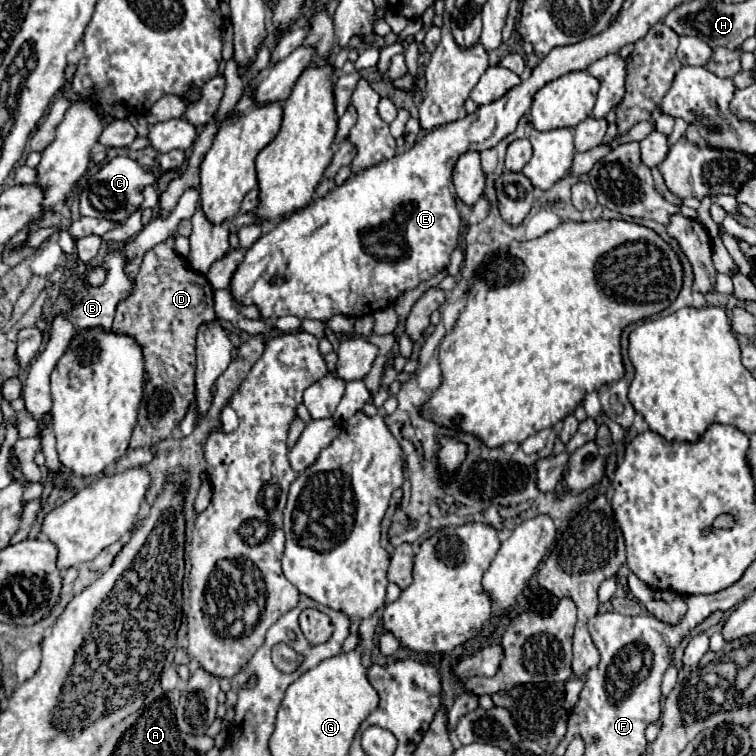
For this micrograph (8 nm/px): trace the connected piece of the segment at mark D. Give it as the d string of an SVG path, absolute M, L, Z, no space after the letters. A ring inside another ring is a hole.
M174 238L152 248L152 252L144 256L134 292L118 304L112 326L114 334L134 338L144 354L144 394L130 438L132 448L154 446L170 438L184 420L194 402L196 334L202 324L214 320L214 290L204 274L192 272L188 262L176 254Z

